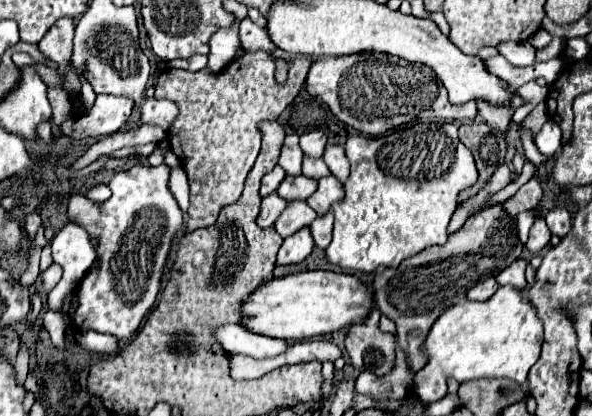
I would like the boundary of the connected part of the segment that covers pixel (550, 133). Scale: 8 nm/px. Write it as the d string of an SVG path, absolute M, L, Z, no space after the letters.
M547 121L541 131L535 137L535 145L541 155L553 155L561 149L561 131L559 125L553 121Z

